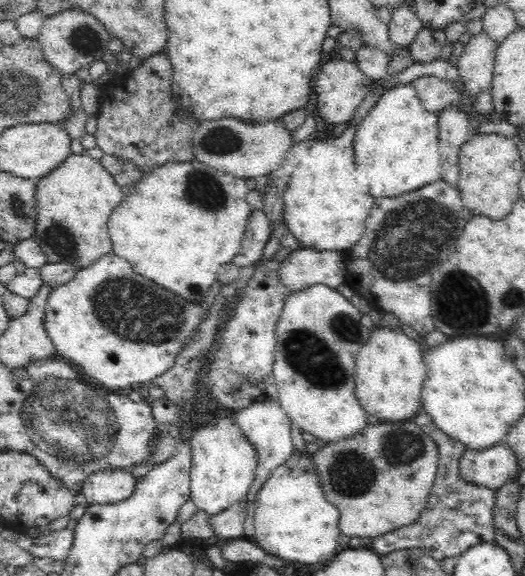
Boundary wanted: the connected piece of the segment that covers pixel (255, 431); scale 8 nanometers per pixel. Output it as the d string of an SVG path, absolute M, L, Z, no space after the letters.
M263 396L245 409L239 410L235 416L236 421L239 421L240 428L244 430L245 437L248 437L257 452L258 464L255 470L255 479L245 496L251 506L256 500L261 485L265 483L273 470L282 462L287 461L296 451L291 441L292 419L281 408L278 399L268 396Z

